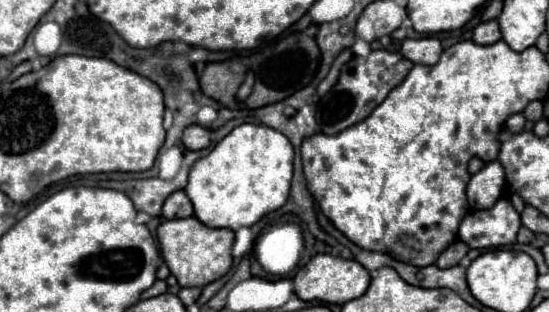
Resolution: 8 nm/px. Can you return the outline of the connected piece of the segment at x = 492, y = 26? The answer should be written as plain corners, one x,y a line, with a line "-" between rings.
492,19
492,21
480,23
480,25
474,29
472,39
474,39
474,43
478,43
478,45
490,45
490,43
500,41
500,39
502,39
502,33
500,33
498,21

